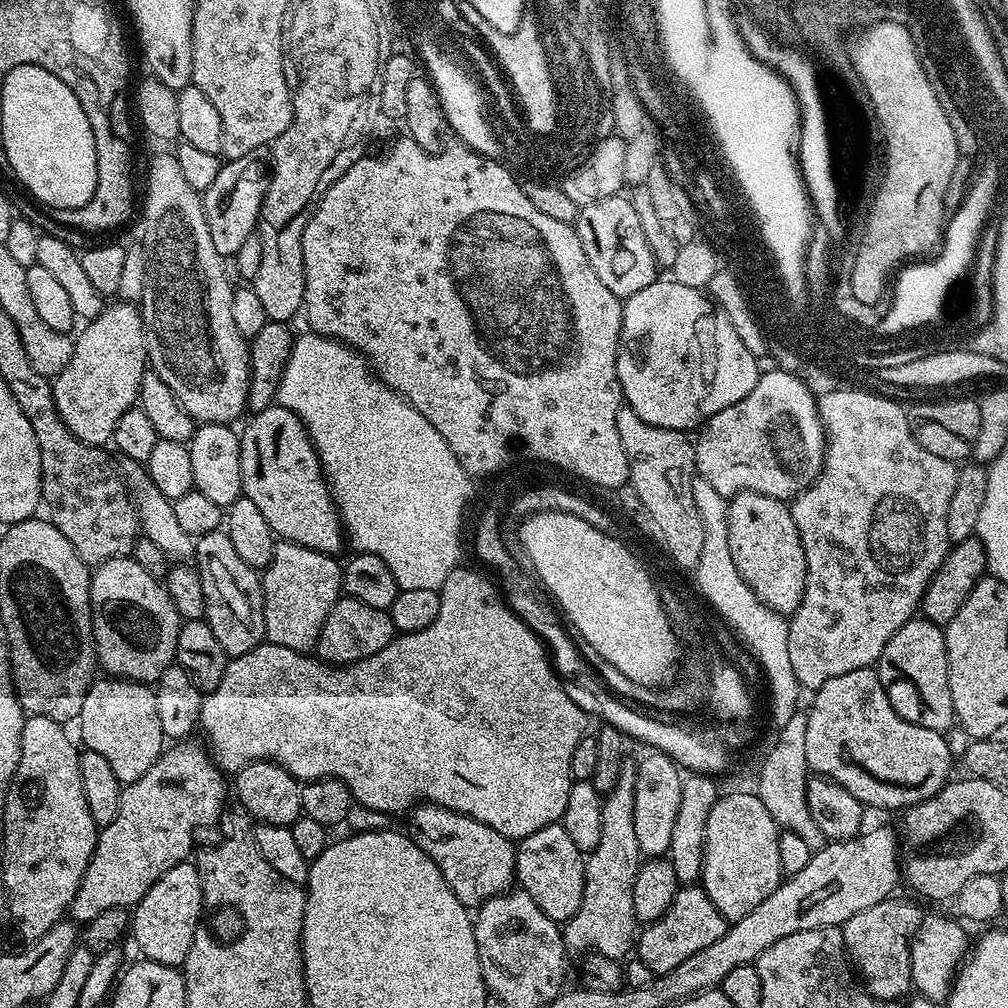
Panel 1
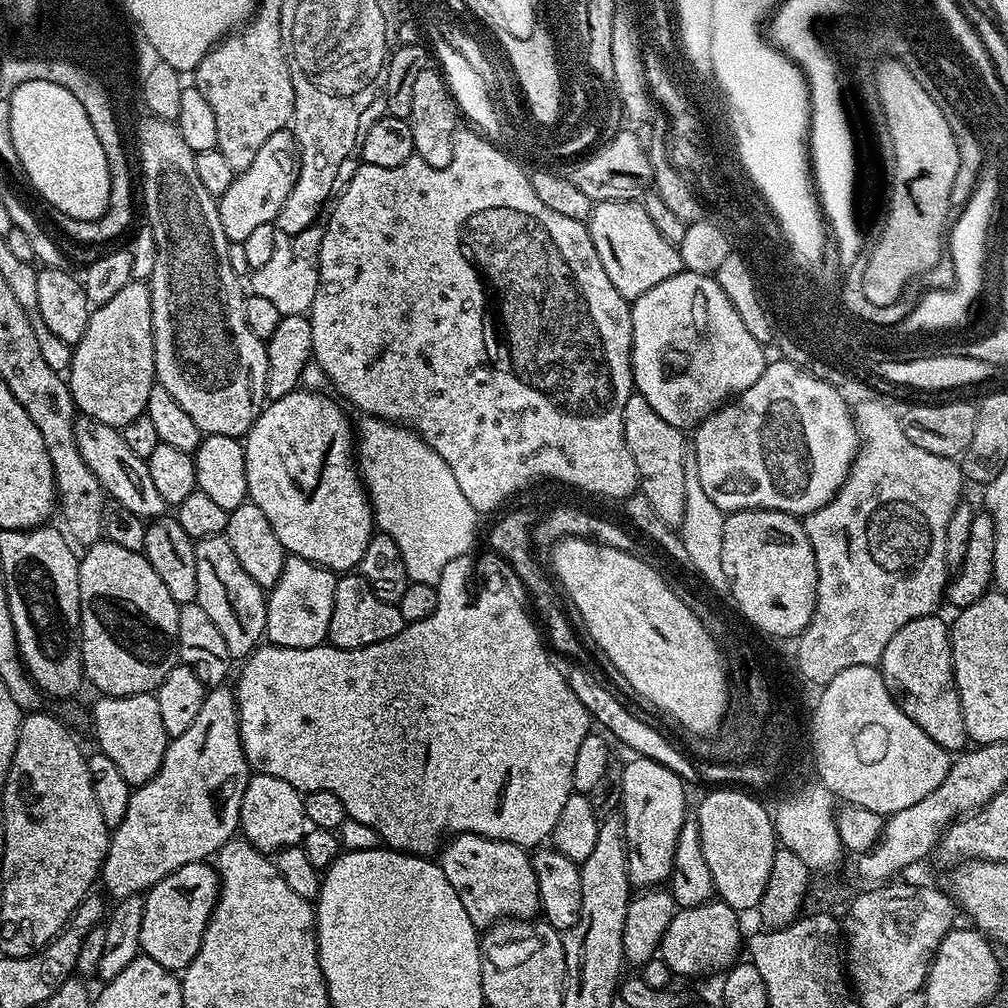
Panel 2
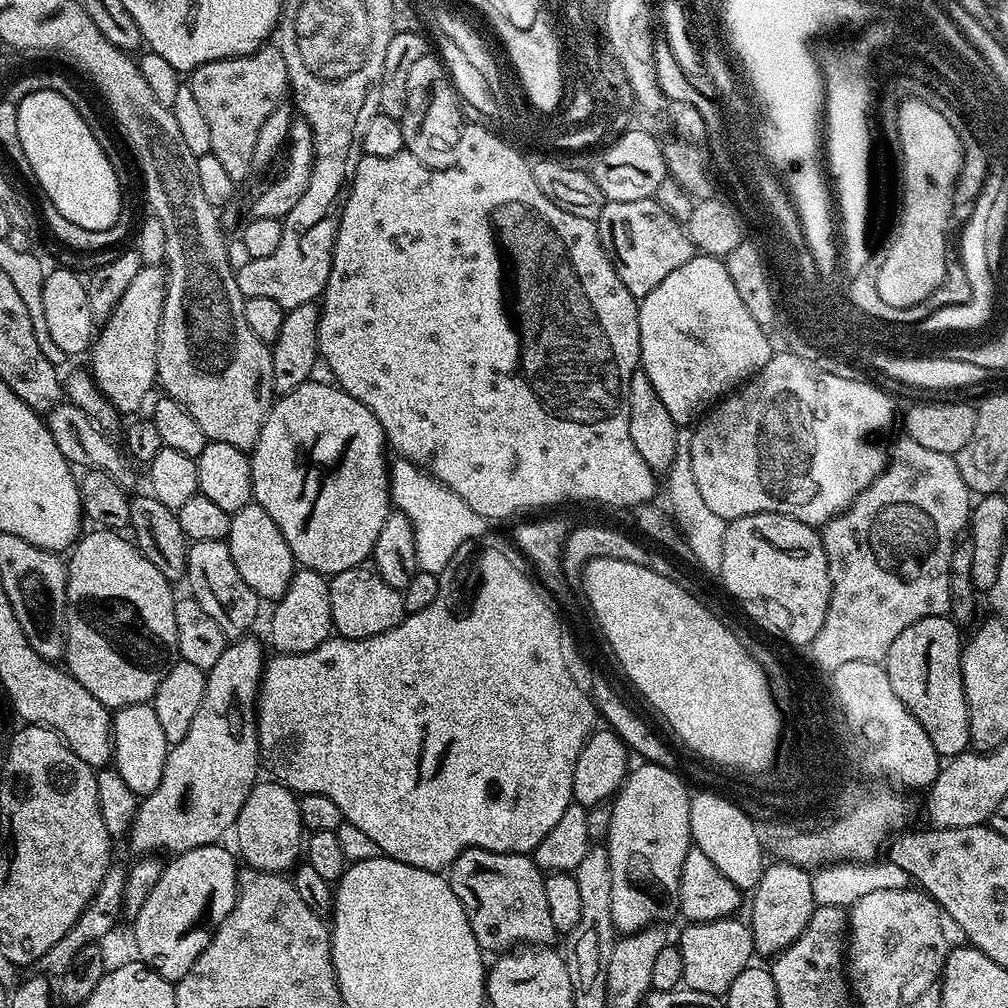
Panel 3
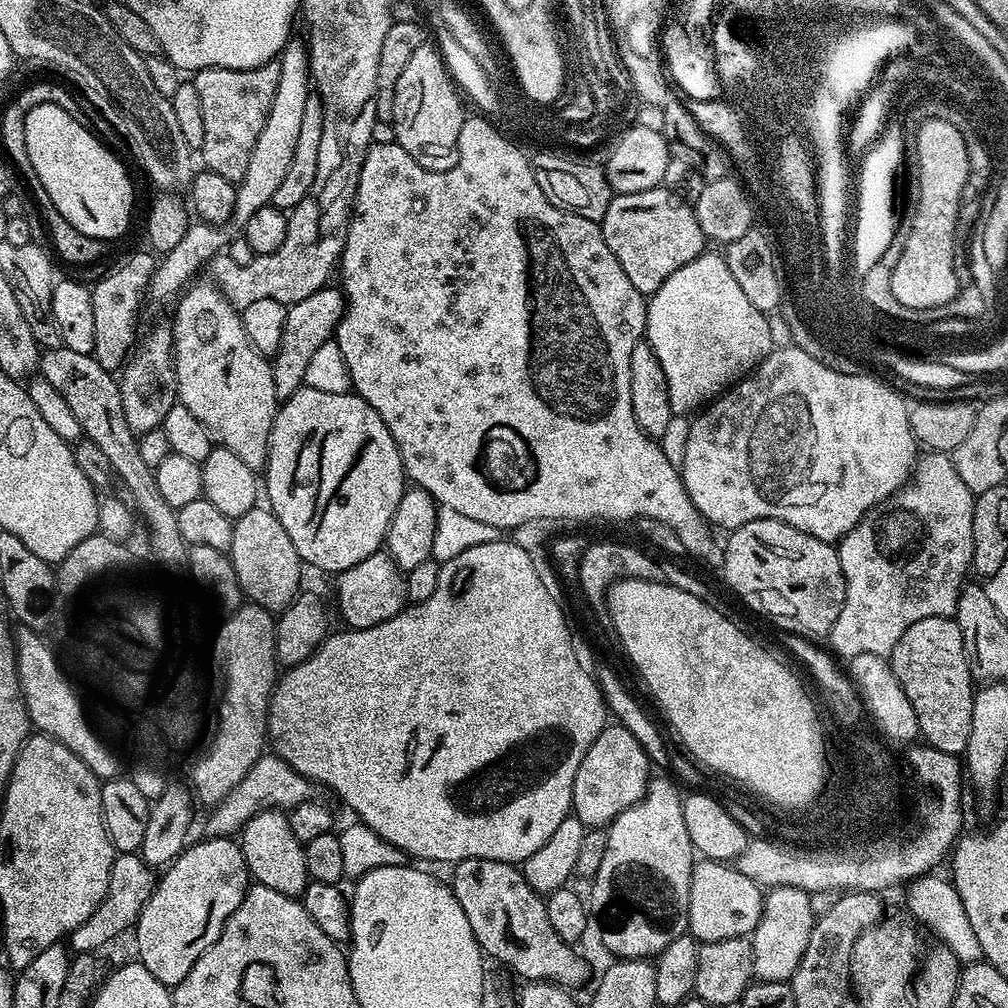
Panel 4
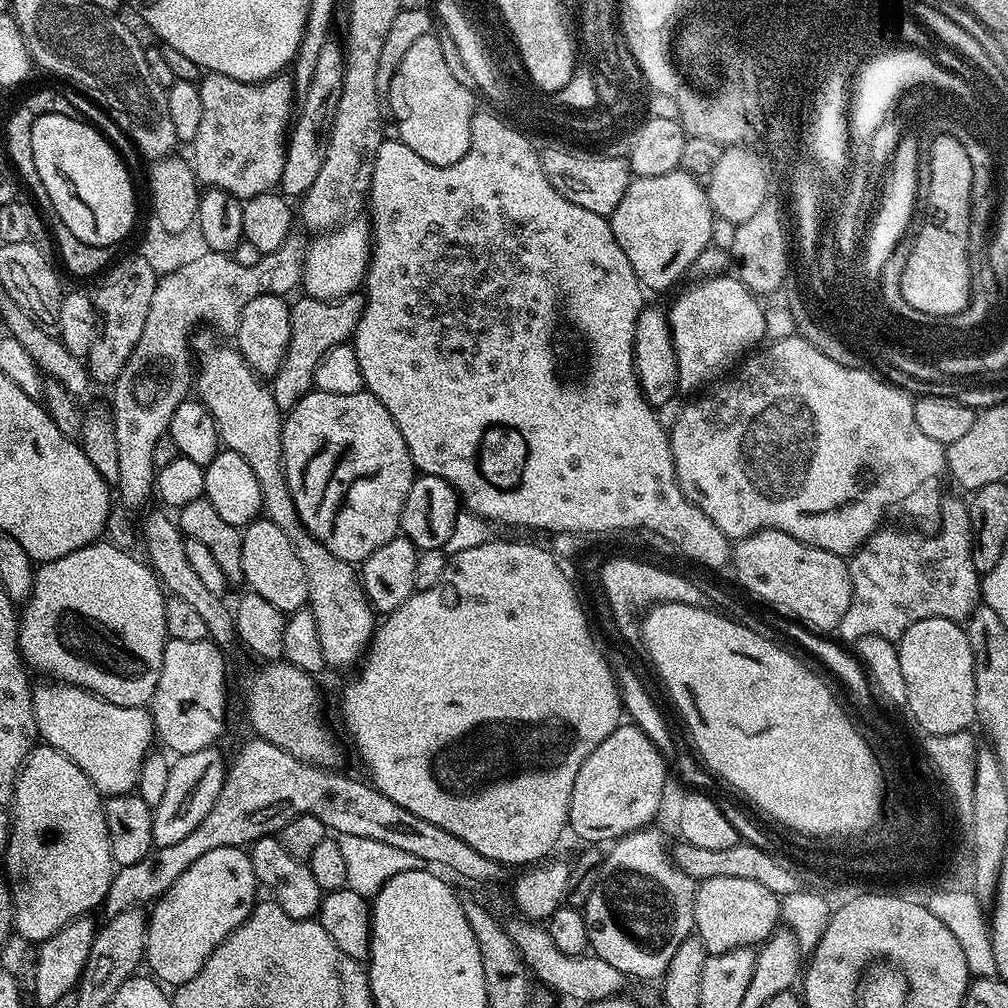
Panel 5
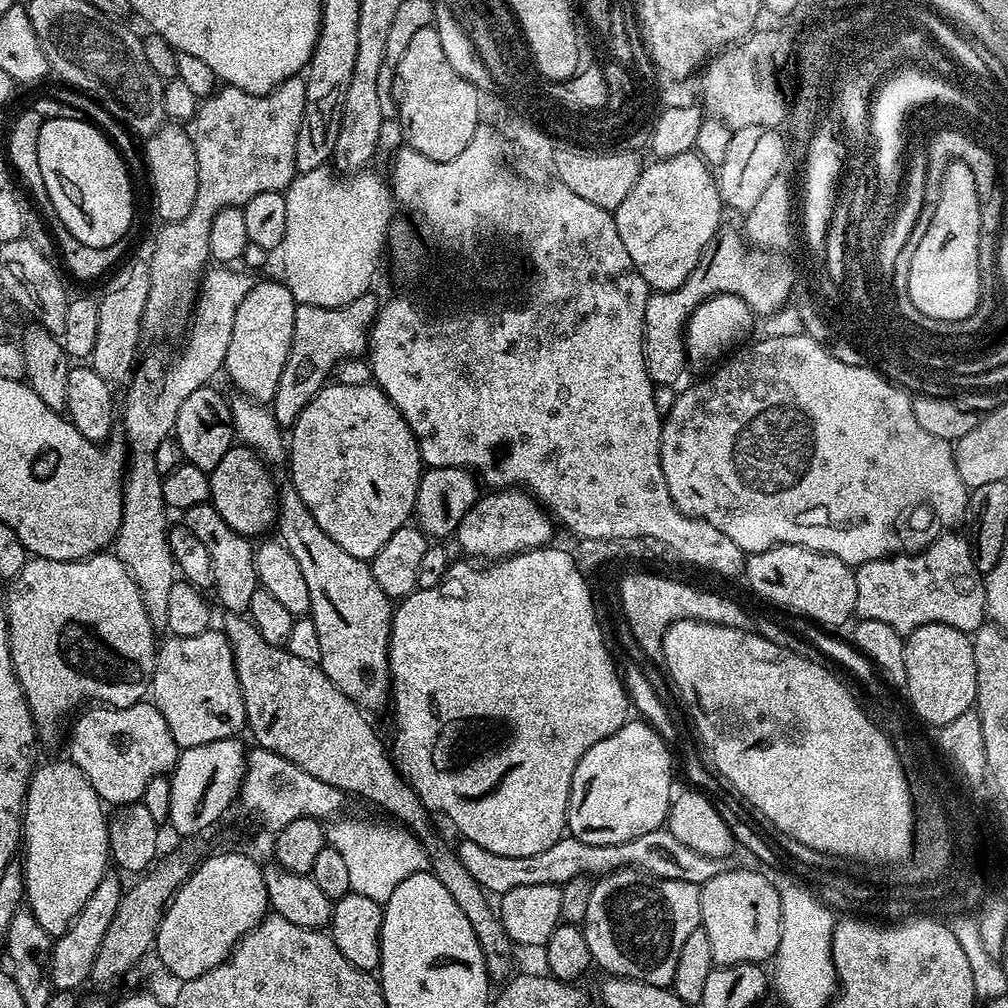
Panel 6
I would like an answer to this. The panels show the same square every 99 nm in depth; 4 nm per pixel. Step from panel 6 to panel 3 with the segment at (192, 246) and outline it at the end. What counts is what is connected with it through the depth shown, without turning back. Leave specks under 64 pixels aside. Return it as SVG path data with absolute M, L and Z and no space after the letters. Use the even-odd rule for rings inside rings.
M261 46L249 56L211 60L192 69L190 85L210 130L210 155L222 162L232 180L243 182L254 172L254 142L258 142L262 122L270 118L273 110L281 107L285 101L284 94L289 93L286 58L282 58L279 48L275 46Z

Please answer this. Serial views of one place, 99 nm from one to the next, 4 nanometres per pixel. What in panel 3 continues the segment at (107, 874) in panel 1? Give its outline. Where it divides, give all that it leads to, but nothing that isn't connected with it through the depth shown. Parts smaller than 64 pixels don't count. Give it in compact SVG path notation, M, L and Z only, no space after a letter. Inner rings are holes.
M252 639L231 641L225 647L222 658L218 658L218 662L214 662L212 669L206 673L208 681L204 701L202 706L198 706L198 714L194 714L194 722L190 722L186 738L169 747L166 770L162 770L162 782L158 782L158 790L139 801L136 821L132 823L132 831L126 837L134 851L142 852L138 854L160 854L163 848L168 854L179 854L223 841L223 836L227 832L229 835L235 825L238 810L242 810L250 790L258 783L259 776L256 775L262 772L262 765L256 725L256 697L260 694L266 655L263 646Z

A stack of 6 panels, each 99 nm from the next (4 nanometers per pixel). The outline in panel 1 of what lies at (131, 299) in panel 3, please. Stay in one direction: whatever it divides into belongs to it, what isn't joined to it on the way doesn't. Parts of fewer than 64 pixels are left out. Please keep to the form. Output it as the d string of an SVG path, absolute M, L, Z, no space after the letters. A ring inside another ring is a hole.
M112 302L104 307L98 318L87 321L79 329L80 337L75 337L70 362L52 380L54 402L58 406L58 414L62 422L84 444L104 446L116 435L118 418L126 414L139 401L142 374L149 367L146 338L144 337L144 320L140 317L140 309L132 302Z

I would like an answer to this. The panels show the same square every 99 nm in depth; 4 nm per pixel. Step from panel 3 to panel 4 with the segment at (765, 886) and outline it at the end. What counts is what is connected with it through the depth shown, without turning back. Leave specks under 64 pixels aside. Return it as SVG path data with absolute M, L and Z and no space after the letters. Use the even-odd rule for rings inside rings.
M778 886L764 892L764 909L760 915L758 926L751 932L752 975L756 980L766 982L788 982L798 970L798 962L802 954L806 954L806 946L810 942L814 913L811 910L809 893L794 886Z

